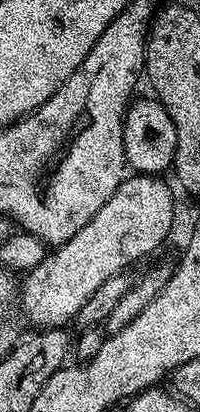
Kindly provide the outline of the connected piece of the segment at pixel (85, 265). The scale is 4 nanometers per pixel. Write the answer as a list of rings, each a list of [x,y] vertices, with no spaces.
[[[134,173],[126,177],[119,188],[115,188],[111,200],[107,200],[107,204],[103,204],[103,208],[99,208],[99,212],[95,212],[95,216],[91,216],[91,220],[83,224],[75,236],[71,236],[71,240],[50,249],[45,259],[24,275],[25,282],[23,278],[19,286],[19,310],[28,321],[30,318],[34,322],[34,327],[64,327],[67,324],[65,322],[72,323],[79,308],[91,300],[95,288],[111,280],[111,276],[126,273],[132,262],[147,257],[152,250],[157,250],[164,244],[165,237],[173,230],[173,194],[165,180],[164,177],[152,174]]]

